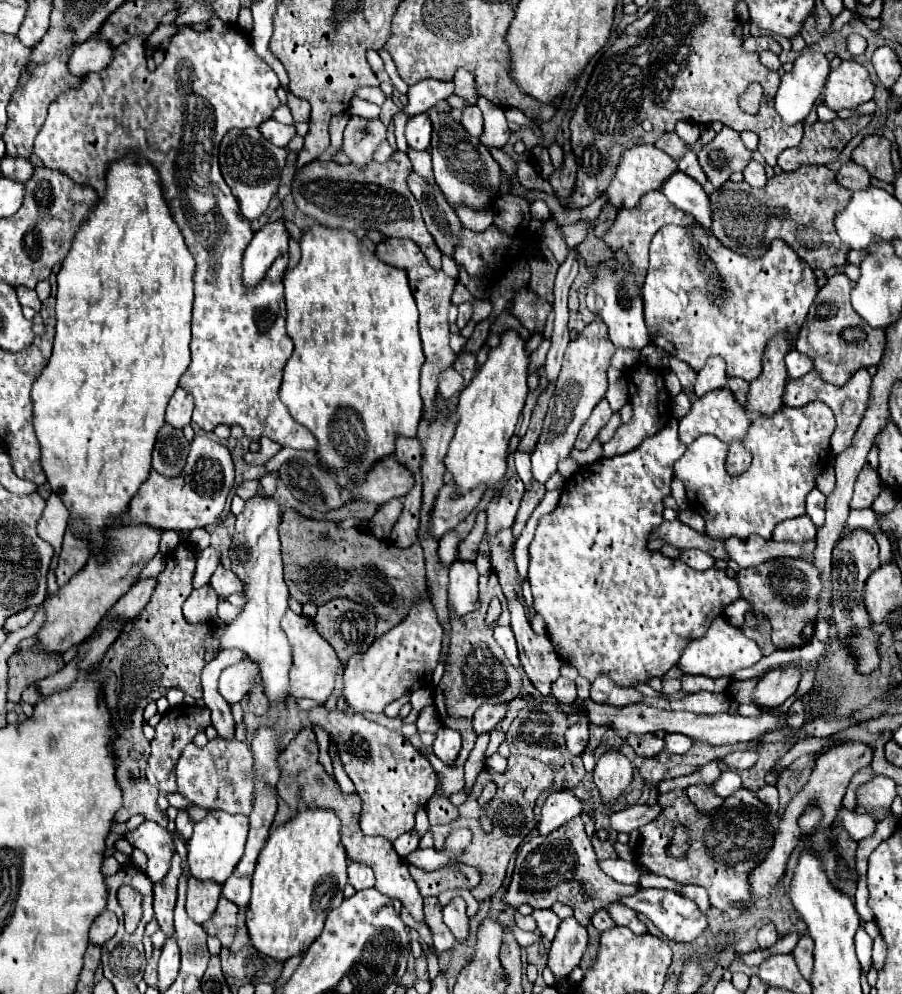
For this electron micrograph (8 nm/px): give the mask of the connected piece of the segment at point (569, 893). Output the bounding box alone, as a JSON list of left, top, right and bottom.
[504,817,638,927]

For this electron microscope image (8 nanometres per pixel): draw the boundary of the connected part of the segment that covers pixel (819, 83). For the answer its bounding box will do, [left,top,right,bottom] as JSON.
[774,51,830,125]

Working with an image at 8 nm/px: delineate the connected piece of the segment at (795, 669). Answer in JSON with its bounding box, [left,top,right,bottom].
[754,665,802,709]

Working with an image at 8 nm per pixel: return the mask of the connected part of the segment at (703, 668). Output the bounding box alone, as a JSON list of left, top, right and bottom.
[678,617,762,679]

